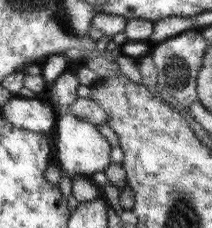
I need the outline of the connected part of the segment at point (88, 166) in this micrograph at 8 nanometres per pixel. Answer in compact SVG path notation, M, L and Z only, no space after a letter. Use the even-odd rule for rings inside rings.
M62 111L57 117L52 134L54 145L54 159L58 169L64 172L64 176L72 181L78 177L92 177L97 172L103 172L112 164L112 146L96 129L96 124L90 124L80 120L77 116L67 111Z

